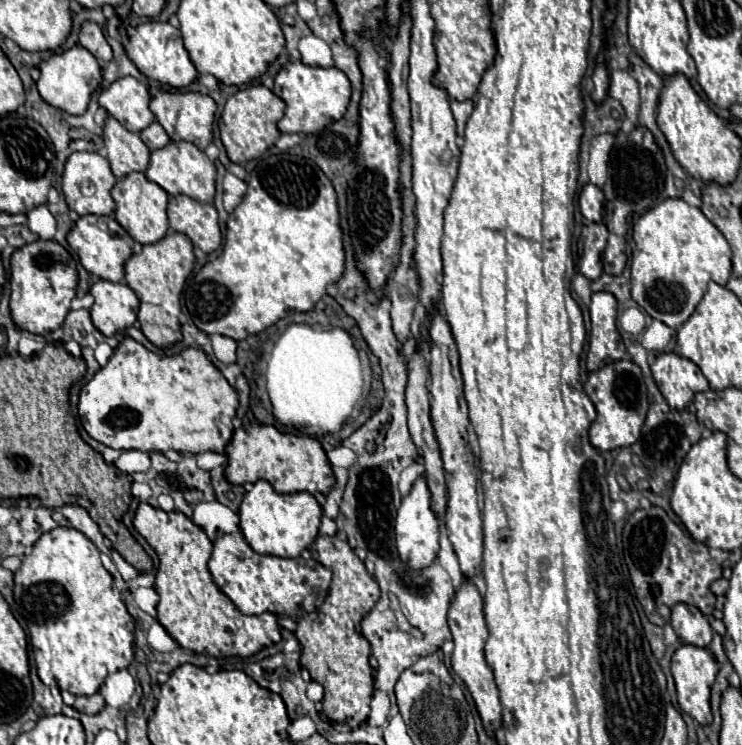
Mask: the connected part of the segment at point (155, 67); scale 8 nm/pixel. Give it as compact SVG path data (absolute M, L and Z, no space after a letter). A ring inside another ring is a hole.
M148 21L138 25L138 33L128 37L128 43L124 45L126 55L130 61L150 79L166 83L170 87L186 87L196 77L196 67L192 65L188 51L184 49L182 35L178 27L172 27L170 23L162 21Z

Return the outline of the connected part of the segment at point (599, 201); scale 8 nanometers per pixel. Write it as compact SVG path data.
M588 183L588 185L582 189L578 203L580 203L580 213L582 213L584 219L588 219L588 221L592 221L592 223L600 223L600 221L602 221L604 195L602 195L602 191L600 191L596 185Z

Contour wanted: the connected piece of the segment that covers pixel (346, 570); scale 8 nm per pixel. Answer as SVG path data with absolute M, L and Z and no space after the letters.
M318 535L308 551L318 563L332 571L332 585L324 605L312 613L312 619L298 621L294 635L302 649L300 665L308 669L310 677L324 687L322 713L330 721L346 721L346 725L354 729L368 719L370 699L374 693L372 667L368 663L370 643L360 635L360 619L376 605L380 587L344 539Z

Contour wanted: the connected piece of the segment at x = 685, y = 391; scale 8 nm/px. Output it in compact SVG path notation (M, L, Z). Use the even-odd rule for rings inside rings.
M660 353L650 365L654 381L672 409L686 409L694 393L708 391L708 381L700 367L678 353Z

